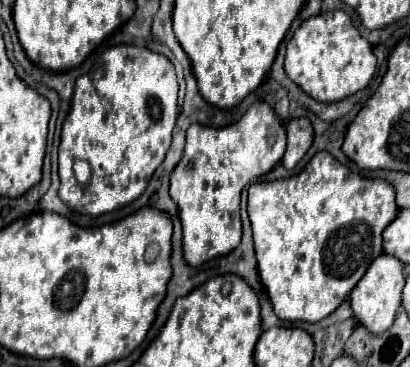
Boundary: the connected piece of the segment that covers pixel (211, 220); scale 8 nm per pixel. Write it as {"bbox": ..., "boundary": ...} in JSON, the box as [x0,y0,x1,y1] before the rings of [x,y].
{"bbox":[169,102,285,266],"boundary":[[[255,102],[249,110],[225,128],[193,124],[185,136],[181,162],[171,174],[169,194],[179,206],[183,224],[183,254],[189,266],[225,256],[241,242],[239,196],[255,178],[267,174],[285,154],[285,128],[267,102]]]}

